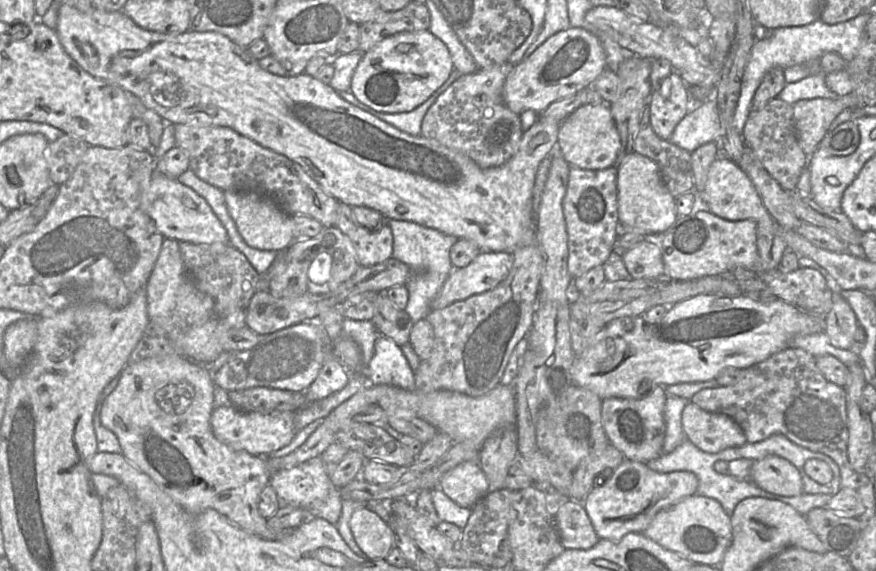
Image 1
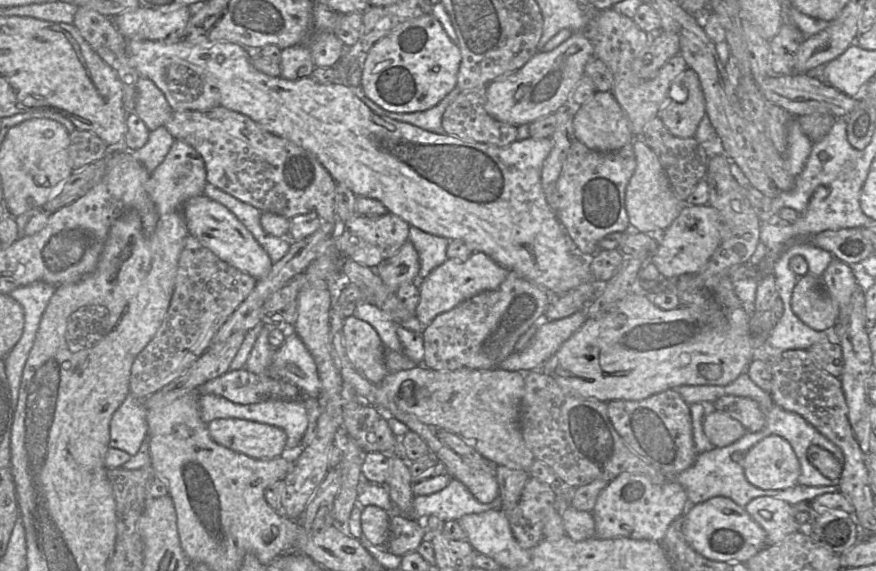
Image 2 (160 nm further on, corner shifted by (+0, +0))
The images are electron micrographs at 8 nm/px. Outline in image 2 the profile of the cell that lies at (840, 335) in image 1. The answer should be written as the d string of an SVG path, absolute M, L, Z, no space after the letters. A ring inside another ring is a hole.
M833 258L822 275L822 281L831 298L837 303L840 315L841 310L849 305L857 287L852 267Z

